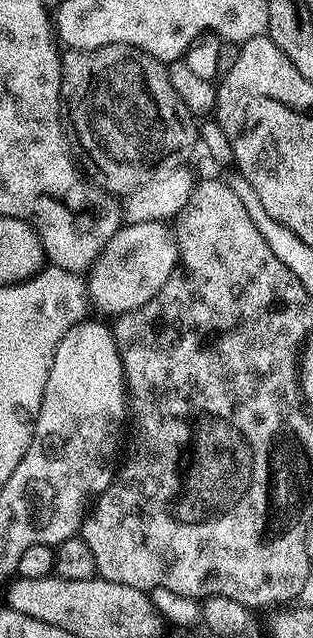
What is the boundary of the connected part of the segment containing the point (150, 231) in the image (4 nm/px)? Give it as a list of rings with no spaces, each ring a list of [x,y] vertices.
[[[162,221],[127,223],[120,228],[89,277],[90,298],[103,312],[118,315],[149,303],[174,276],[180,260],[179,246],[174,230],[169,228]]]

